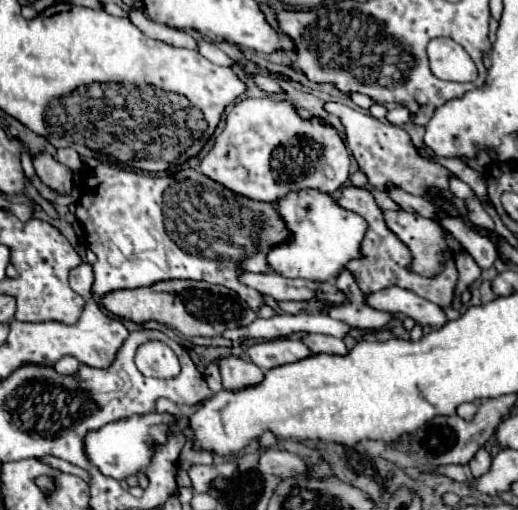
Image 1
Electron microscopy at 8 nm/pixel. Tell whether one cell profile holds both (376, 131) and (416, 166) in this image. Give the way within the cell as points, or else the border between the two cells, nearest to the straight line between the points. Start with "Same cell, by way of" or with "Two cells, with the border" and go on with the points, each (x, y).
Same cell, by way of (379, 134)

